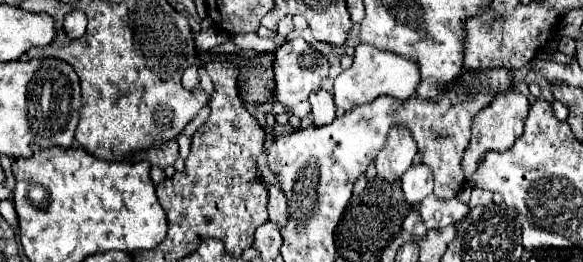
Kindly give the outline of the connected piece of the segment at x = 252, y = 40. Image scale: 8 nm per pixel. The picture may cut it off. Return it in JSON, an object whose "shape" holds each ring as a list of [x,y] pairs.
{"shape":[[[256,33],[234,35],[234,37],[230,37],[230,41],[236,43],[238,47],[242,47],[242,49],[254,49],[254,51],[258,51],[258,53],[262,53],[262,51],[274,51],[274,49],[276,49],[272,39],[262,39],[262,37],[258,37]]]}

